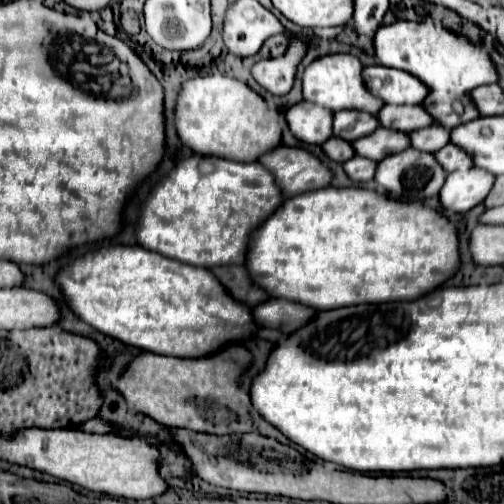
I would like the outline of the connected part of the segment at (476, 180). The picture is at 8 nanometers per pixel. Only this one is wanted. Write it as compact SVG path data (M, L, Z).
M480 167L448 173L446 183L440 191L440 201L450 211L466 213L486 199L494 185L494 179L494 175L482 171Z

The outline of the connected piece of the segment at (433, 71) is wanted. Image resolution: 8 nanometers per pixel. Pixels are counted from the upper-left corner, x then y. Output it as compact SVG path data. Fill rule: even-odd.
M396 21L392 25L382 25L374 37L374 47L380 65L416 75L432 91L468 93L474 87L498 83L498 71L490 63L490 55L486 55L486 51L470 43L468 37L436 27L434 23Z

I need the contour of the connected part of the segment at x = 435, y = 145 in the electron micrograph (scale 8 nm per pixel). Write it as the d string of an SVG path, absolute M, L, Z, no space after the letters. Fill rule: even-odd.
M432 125L432 127L424 127L410 133L410 139L412 139L412 147L420 151L436 153L450 141L450 131L442 125Z

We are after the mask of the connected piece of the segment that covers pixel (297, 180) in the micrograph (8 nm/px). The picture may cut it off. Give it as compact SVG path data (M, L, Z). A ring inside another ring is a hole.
M280 145L262 155L260 163L276 175L276 181L286 197L330 187L334 179L334 173L316 155L302 147Z

